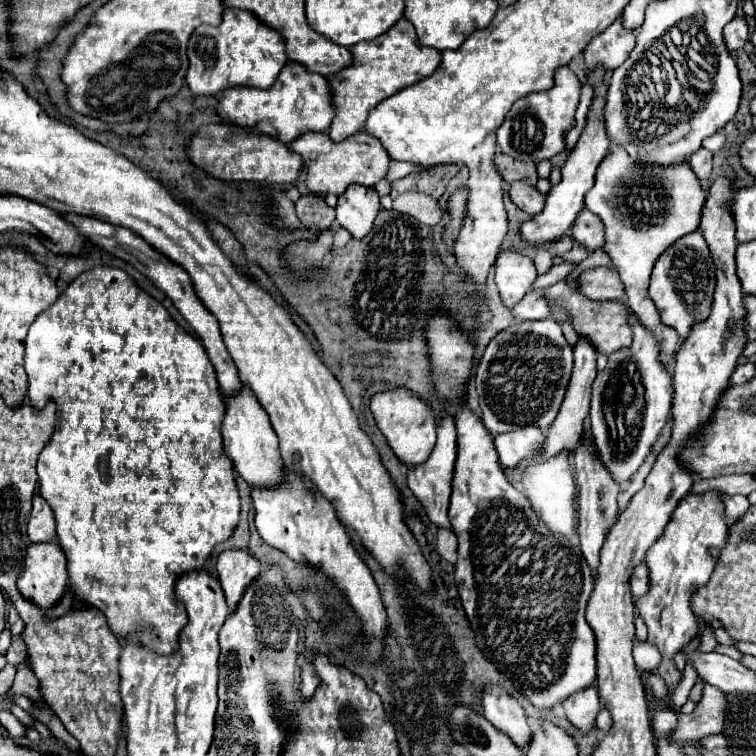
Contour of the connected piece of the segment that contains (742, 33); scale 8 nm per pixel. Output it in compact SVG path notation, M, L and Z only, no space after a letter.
M736 16L732 22L726 24L722 36L724 36L724 44L730 52L740 50L748 42L748 24L746 24L746 20Z

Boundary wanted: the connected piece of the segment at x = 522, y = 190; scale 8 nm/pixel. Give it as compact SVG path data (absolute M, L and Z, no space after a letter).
M512 182L508 194L510 194L510 200L512 200L520 210L524 210L524 212L530 214L530 216L540 214L542 208L544 208L546 196L540 194L540 192L536 190L536 186L528 186L526 182Z

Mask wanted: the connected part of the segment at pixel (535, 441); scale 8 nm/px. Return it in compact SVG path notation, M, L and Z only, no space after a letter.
M516 428L512 432L498 434L494 444L502 466L508 470L518 470L544 444L544 434L540 428Z

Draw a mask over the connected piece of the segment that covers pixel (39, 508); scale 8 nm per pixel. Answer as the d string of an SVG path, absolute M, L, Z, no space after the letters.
M34 496L32 500L32 514L30 514L30 522L28 522L28 538L34 544L40 542L54 542L56 540L56 526L54 526L54 516L52 510L48 508L46 500L42 496Z

